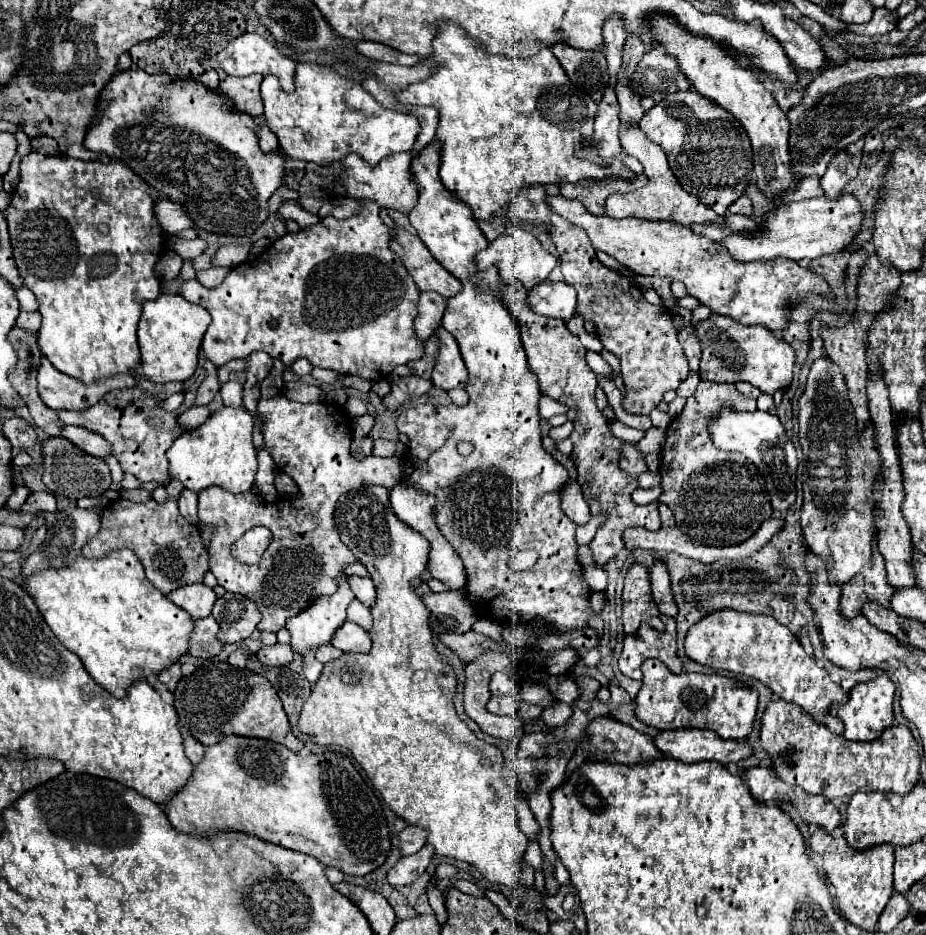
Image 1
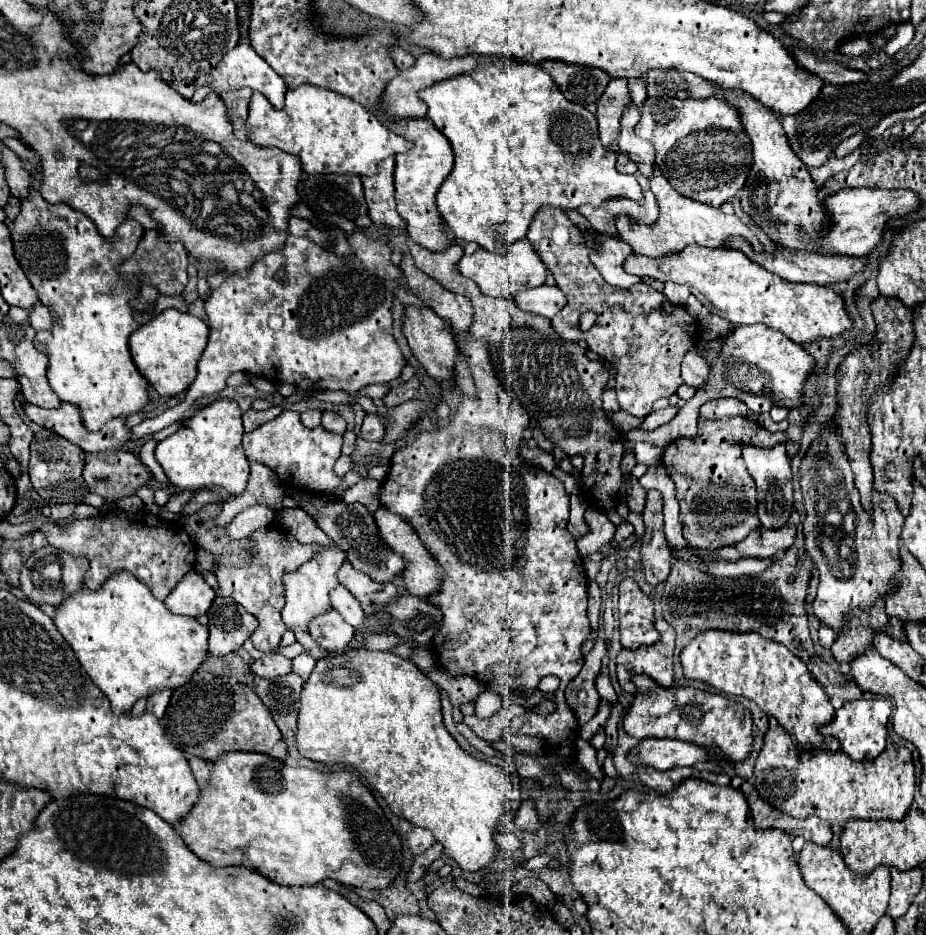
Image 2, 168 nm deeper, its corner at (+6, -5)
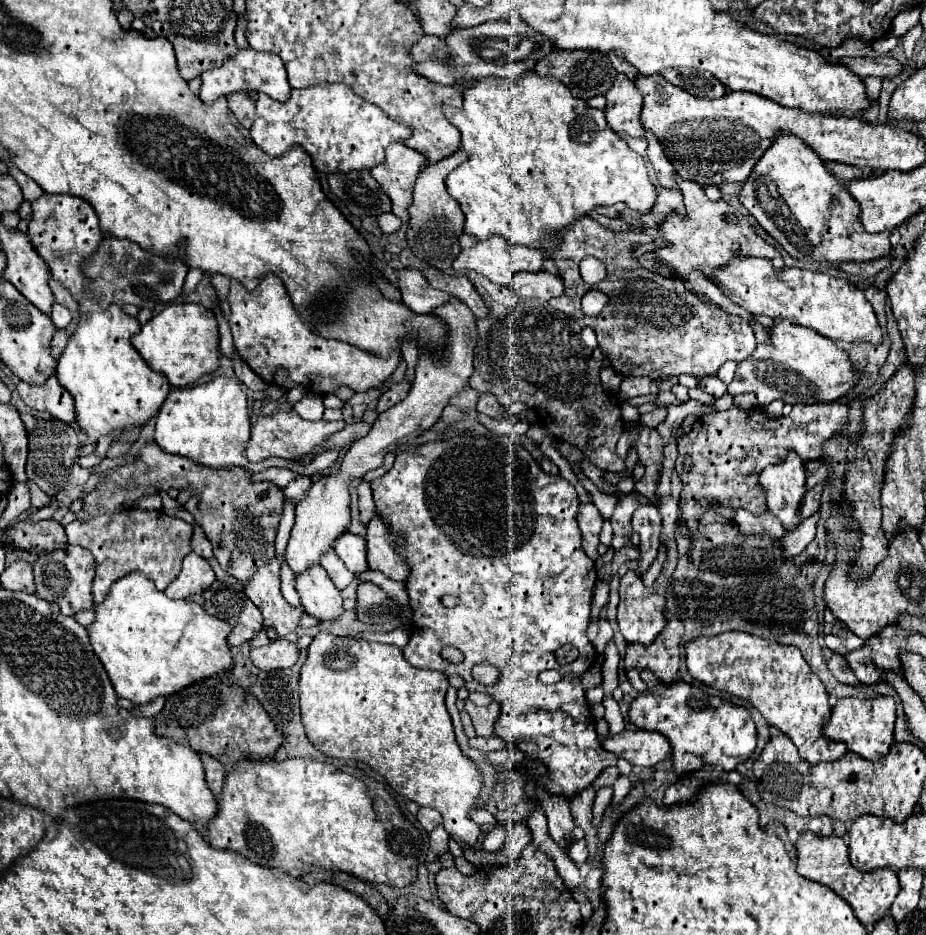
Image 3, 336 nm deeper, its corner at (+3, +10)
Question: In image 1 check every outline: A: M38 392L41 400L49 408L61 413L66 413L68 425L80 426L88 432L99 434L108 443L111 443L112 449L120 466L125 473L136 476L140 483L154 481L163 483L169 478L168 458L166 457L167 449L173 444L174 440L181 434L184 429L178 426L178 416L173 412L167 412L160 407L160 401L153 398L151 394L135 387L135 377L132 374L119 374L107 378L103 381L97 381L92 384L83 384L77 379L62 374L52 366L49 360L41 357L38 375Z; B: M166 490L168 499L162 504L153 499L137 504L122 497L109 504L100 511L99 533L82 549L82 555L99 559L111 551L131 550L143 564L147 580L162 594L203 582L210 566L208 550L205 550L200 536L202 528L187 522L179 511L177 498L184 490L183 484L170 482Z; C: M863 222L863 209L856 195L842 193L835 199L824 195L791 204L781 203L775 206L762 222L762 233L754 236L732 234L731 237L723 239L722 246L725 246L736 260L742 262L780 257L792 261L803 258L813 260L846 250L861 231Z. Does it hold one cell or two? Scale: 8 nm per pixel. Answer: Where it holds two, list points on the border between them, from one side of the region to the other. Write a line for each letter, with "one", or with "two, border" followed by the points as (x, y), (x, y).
A: two, border (134, 387), (110, 389), (92, 405), (84, 409), (68, 410), (65, 412)
B: one
C: one

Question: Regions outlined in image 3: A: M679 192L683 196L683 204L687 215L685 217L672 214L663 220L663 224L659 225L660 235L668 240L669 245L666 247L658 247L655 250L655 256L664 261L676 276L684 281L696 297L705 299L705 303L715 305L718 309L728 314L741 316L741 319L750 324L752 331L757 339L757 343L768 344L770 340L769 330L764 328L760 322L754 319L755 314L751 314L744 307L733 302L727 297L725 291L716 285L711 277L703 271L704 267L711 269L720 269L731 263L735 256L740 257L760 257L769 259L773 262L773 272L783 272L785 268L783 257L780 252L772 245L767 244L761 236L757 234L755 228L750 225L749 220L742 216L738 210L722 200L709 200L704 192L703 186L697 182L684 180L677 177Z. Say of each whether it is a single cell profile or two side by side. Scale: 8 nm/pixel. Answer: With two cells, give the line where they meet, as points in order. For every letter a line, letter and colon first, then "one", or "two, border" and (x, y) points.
A: one

